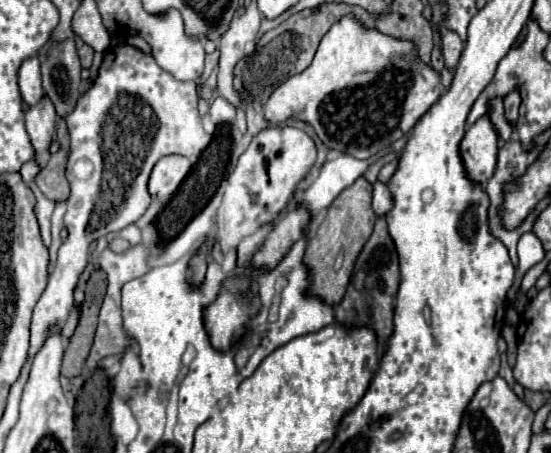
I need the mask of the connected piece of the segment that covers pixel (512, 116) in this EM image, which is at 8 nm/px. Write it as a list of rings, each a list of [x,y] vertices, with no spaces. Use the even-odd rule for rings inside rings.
[[[518,91],[508,93],[504,97],[504,117],[512,125],[512,129],[516,127],[516,121],[518,121],[518,107],[520,107],[520,93]]]

